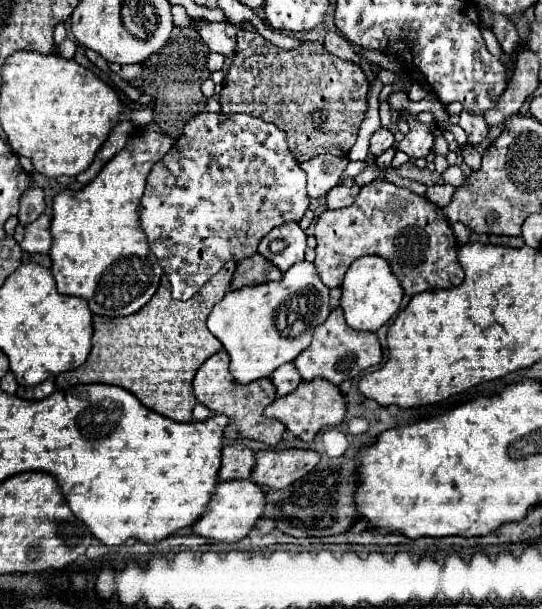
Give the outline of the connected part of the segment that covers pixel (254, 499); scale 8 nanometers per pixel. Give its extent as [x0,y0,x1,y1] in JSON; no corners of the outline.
[190,479,264,543]

